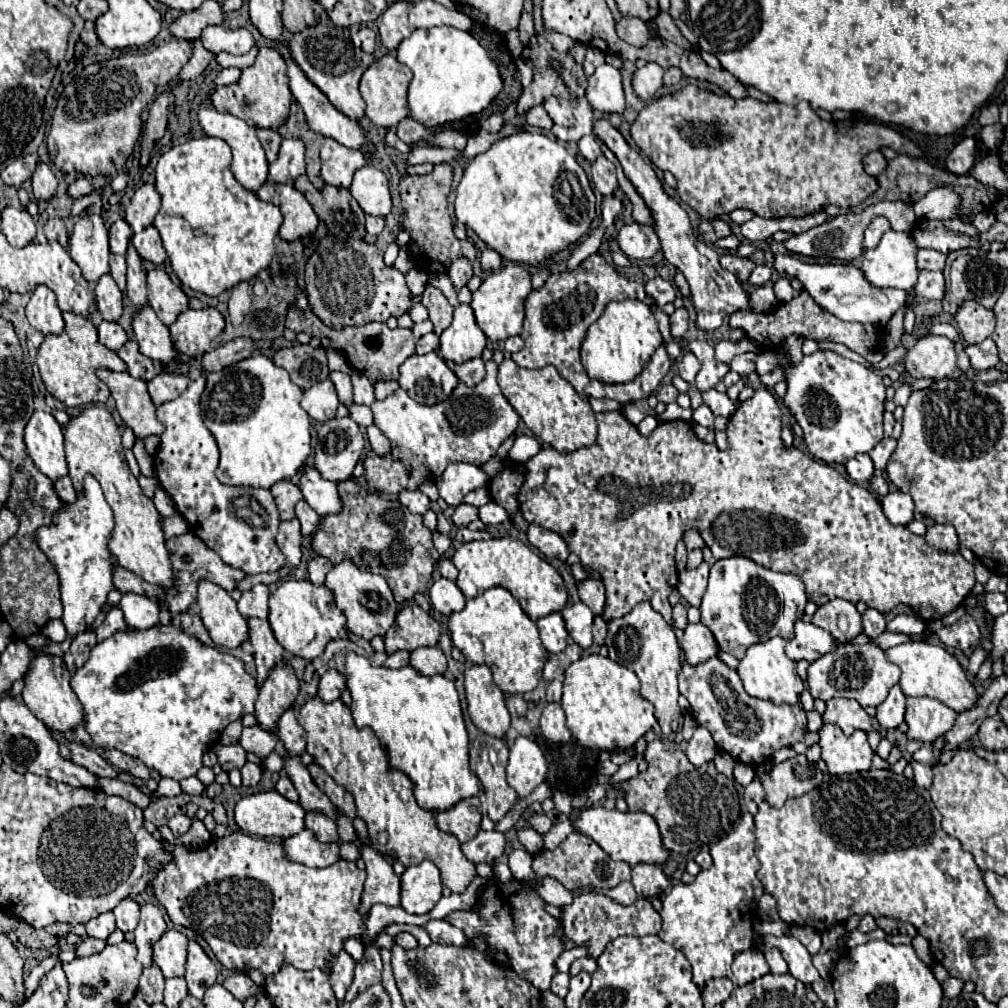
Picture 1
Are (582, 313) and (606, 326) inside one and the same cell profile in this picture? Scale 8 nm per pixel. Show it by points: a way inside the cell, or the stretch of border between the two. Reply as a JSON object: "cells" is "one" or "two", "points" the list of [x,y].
{"cells":"two","points":[[635,299],[628,298],[627,300],[613,301],[606,306],[604,313],[598,318],[598,321],[588,328],[588,333],[581,345],[581,358]]}

